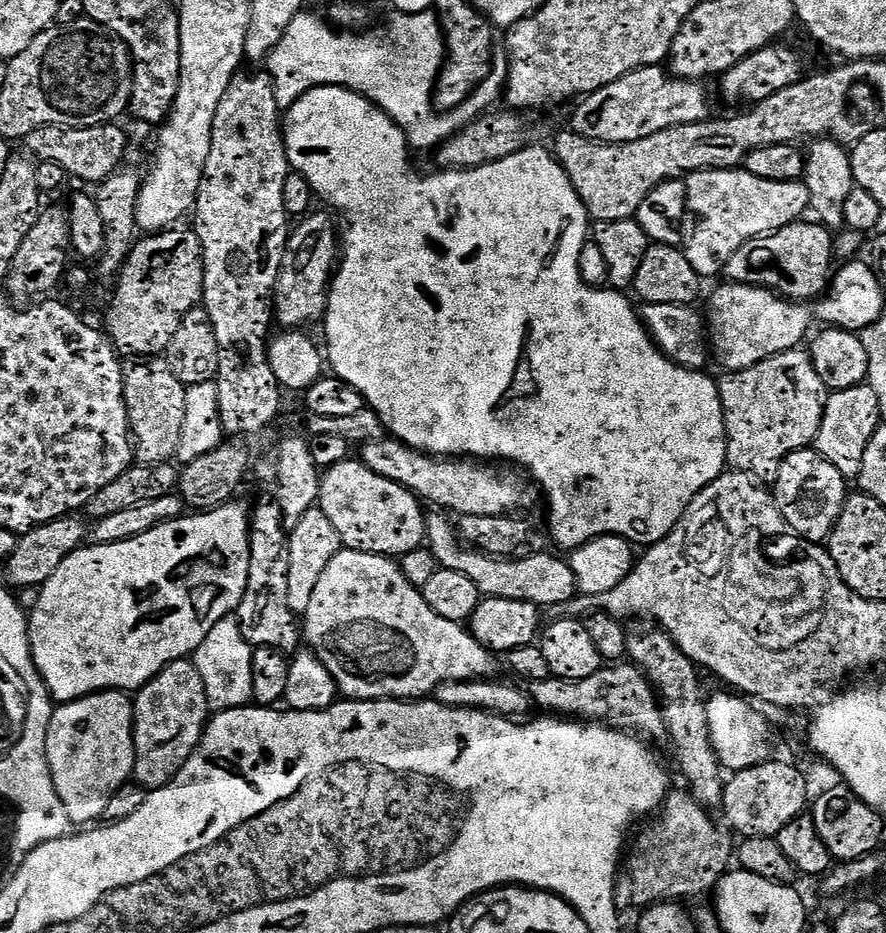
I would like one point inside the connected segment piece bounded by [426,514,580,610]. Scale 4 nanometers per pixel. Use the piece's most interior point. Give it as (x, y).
(547, 581)

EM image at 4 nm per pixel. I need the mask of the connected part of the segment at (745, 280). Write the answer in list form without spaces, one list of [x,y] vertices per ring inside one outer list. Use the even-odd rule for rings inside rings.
[[[819,222],[786,225],[782,230],[746,242],[730,258],[723,275],[733,284],[766,288],[791,302],[812,302],[825,295],[834,276],[834,236]]]

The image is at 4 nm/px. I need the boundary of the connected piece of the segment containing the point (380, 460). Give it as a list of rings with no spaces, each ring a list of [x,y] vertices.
[[[395,438],[375,440],[363,445],[359,452],[360,463],[374,470],[374,474],[401,484],[425,505],[437,504],[440,507],[437,509],[456,512],[460,516],[520,514],[523,508],[532,508],[542,500],[536,481],[519,466],[497,466],[492,462],[477,462],[472,458],[437,458]]]

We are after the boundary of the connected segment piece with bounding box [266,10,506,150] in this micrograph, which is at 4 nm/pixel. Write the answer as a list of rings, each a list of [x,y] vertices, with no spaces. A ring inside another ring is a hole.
[[[305,10],[296,15],[294,22],[285,30],[282,42],[278,42],[278,46],[266,61],[267,71],[272,78],[272,89],[282,110],[292,108],[300,98],[315,88],[349,88],[351,92],[366,97],[371,104],[378,105],[404,131],[404,138],[413,149],[435,150],[453,134],[462,131],[472,121],[487,113],[488,104],[494,103],[499,96],[501,99],[502,89],[506,84],[506,68],[503,63],[496,62],[489,71],[488,79],[482,81],[466,103],[460,105],[458,110],[444,110],[438,114],[434,107],[434,89],[440,70],[444,67],[446,49],[444,31],[440,29],[440,17],[435,11],[393,15],[393,20],[377,32],[337,30],[330,26],[327,19],[319,20],[318,17],[311,16],[310,12]]]

